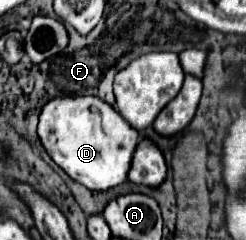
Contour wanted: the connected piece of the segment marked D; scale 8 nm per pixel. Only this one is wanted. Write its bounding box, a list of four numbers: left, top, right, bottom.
[38,96,140,190]

